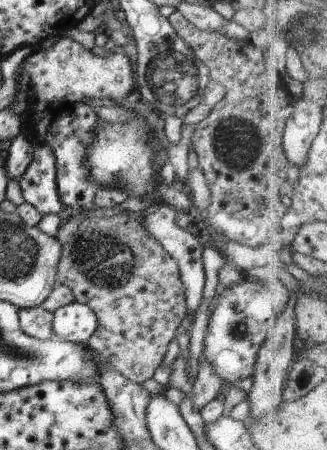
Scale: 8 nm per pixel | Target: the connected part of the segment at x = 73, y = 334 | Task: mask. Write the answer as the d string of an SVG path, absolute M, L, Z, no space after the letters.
M74 300L52 312L53 337L64 341L85 344L97 325L93 311Z

